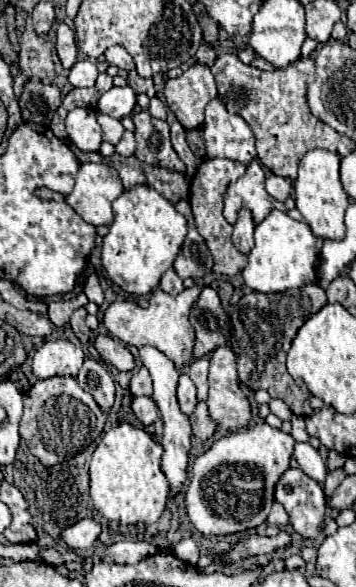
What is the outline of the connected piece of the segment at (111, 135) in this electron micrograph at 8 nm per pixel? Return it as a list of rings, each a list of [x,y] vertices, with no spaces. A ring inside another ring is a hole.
[[[99,114],[97,120],[99,120],[101,128],[103,128],[103,140],[109,142],[109,144],[117,144],[119,138],[123,136],[123,132],[125,132],[123,124],[119,120],[111,118],[111,116],[105,116],[105,114]]]

